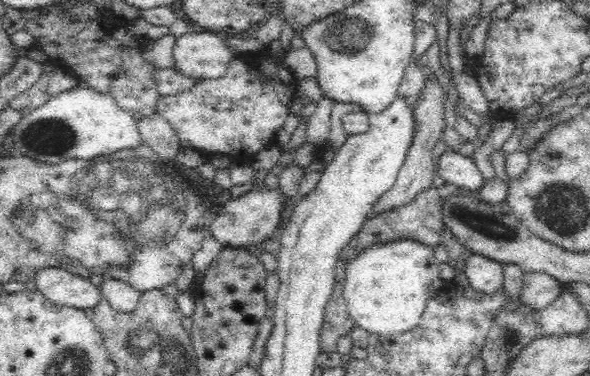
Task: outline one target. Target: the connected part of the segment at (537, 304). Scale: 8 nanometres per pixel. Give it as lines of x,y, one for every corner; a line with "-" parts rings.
529,272
524,275
520,301
533,312
539,312
552,304
563,289
564,284
552,275

